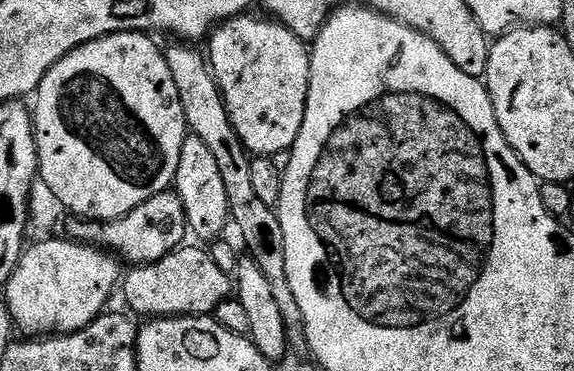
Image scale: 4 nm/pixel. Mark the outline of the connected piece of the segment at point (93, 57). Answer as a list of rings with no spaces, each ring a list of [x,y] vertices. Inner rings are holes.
[[[129,34],[105,35],[103,39],[94,39],[91,43],[80,45],[66,56],[44,77],[38,86],[36,100],[38,108],[33,108],[34,140],[38,146],[38,170],[40,178],[56,193],[56,197],[63,203],[65,210],[71,216],[81,217],[87,221],[105,221],[124,217],[136,205],[144,205],[152,197],[162,191],[171,190],[176,169],[180,165],[180,149],[184,145],[188,134],[184,109],[180,105],[180,93],[176,93],[176,84],[172,82],[172,72],[168,70],[168,61],[163,48],[154,43],[133,43]]]

